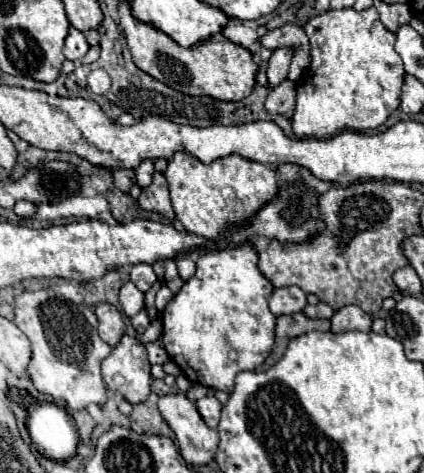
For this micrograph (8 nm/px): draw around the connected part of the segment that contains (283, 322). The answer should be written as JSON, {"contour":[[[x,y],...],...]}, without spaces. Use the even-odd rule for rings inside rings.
{"contour":[[[303,312],[289,314],[289,316],[279,316],[277,318],[277,330],[275,330],[275,346],[273,346],[273,352],[269,354],[265,366],[269,368],[271,364],[275,364],[283,356],[285,346],[289,344],[291,338],[297,338],[297,336],[301,336],[305,332],[311,332],[311,330],[329,332],[331,330],[331,322],[329,320],[307,318]]]}

